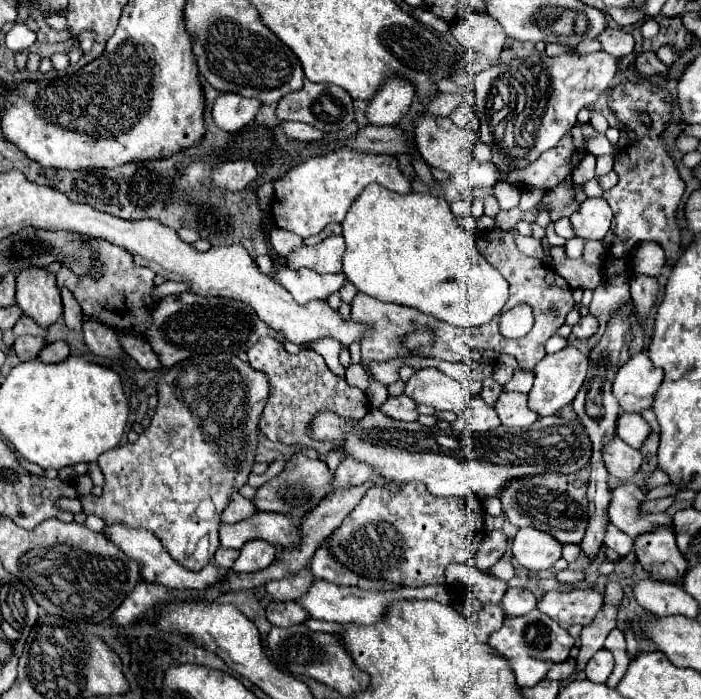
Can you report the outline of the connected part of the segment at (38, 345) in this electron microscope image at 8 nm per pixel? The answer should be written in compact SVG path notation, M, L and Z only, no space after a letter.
M18 336L14 342L14 352L22 362L34 360L38 356L38 352L44 348L44 344L46 342L40 336Z

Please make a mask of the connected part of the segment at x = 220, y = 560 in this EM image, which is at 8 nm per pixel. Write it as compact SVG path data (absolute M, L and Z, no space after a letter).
M218 548L216 554L214 554L214 560L216 564L222 568L222 570L230 570L232 564L236 562L238 558L238 550L226 550L226 548Z

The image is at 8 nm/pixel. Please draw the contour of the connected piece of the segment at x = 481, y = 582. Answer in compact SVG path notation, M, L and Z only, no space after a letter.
M452 564L446 568L446 584L470 592L484 604L498 604L508 588L506 580L500 580L488 572L482 572L470 564Z

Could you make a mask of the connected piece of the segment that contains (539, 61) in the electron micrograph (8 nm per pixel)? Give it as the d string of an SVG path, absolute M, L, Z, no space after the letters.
M564 52L556 58L532 54L526 58L494 64L492 68L476 74L476 114L480 118L480 140L490 146L496 168L524 168L542 152L554 148L564 132L572 130L576 124L576 114L580 108L594 104L608 92L616 76L616 62L618 60L606 52L592 52L584 56L578 52Z

